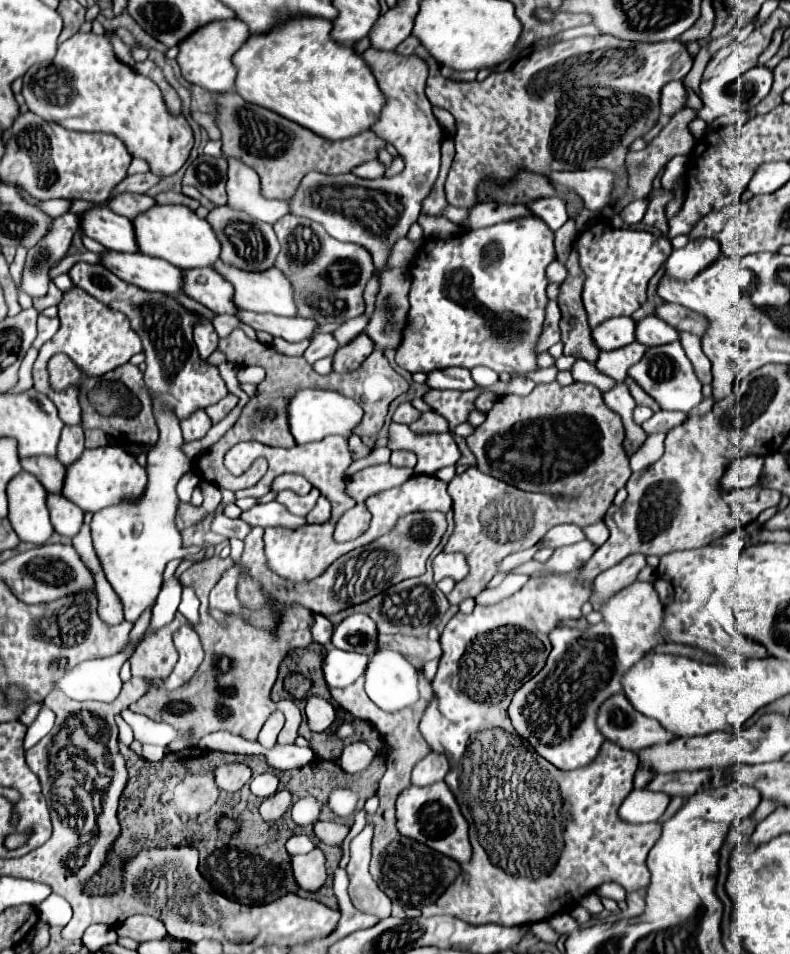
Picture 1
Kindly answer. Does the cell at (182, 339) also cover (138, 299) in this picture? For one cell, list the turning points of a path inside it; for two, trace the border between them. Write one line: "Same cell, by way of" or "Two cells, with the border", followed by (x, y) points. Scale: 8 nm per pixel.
Same cell, by way of (163, 316)

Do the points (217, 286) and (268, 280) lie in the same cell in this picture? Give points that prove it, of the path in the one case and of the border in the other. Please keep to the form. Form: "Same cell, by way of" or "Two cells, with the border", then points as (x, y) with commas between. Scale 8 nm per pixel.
Two cells, with the border (211, 267), (218, 274), (223, 275), (228, 282), (231, 282), (234, 289), (232, 302), (239, 309)

